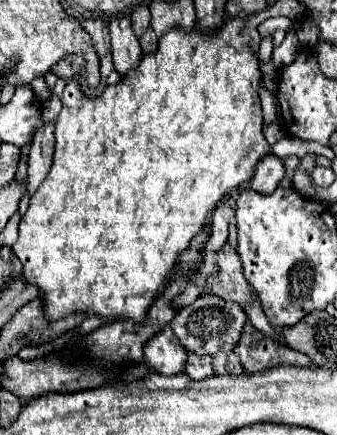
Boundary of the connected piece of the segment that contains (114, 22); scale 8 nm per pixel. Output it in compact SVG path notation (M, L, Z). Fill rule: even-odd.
M114 16L110 18L110 36L112 36L112 56L114 56L114 68L120 76L126 76L132 68L138 66L142 58L142 48L138 44L138 38L134 36L130 28L128 16Z

